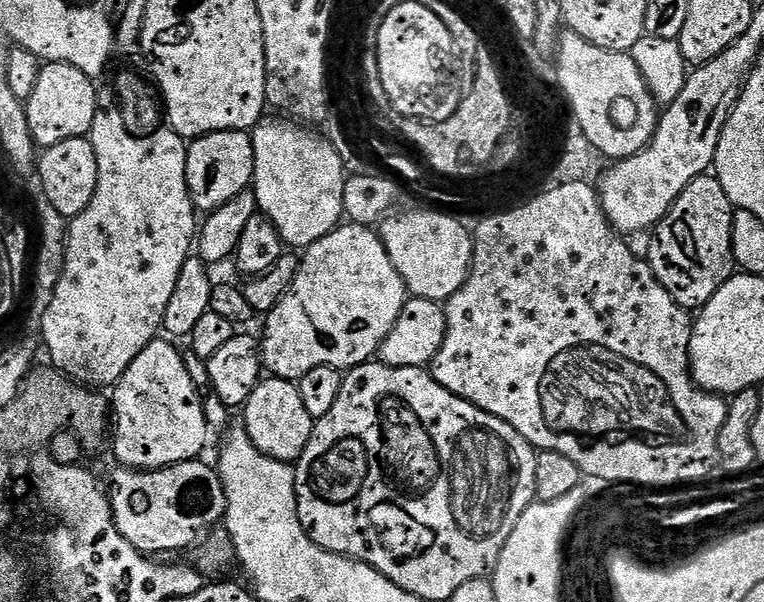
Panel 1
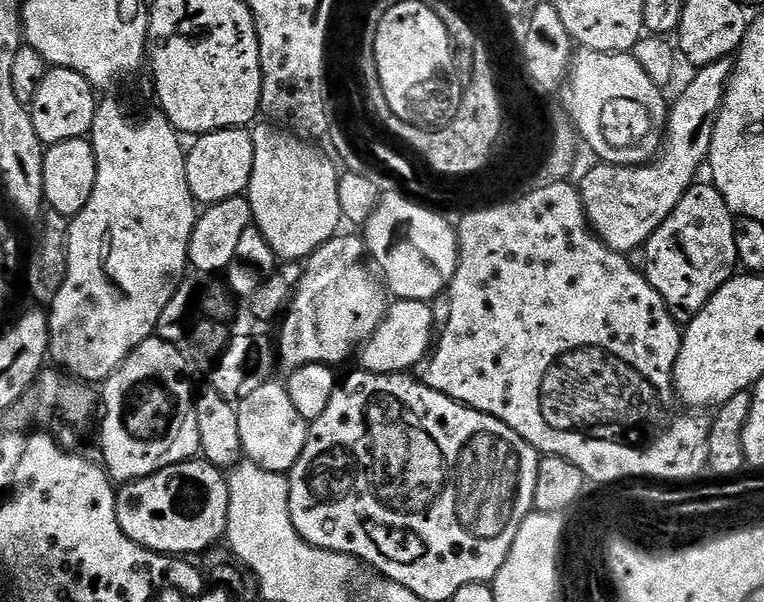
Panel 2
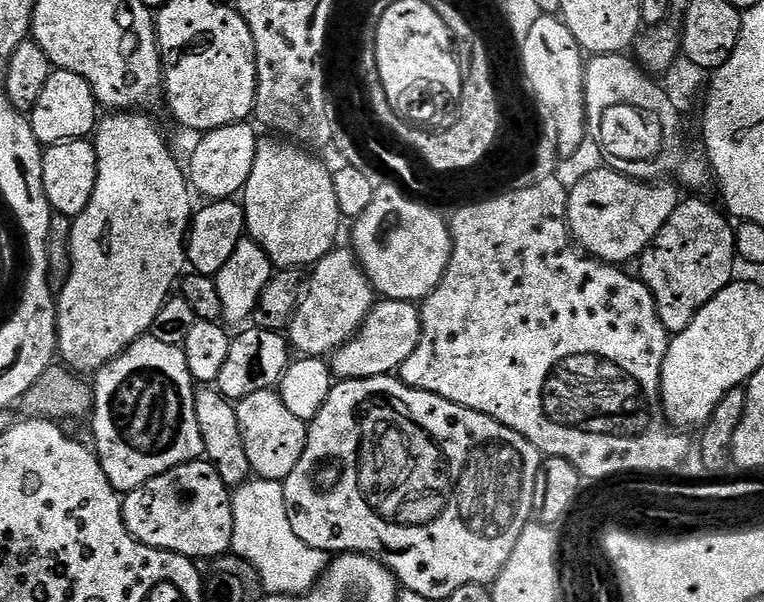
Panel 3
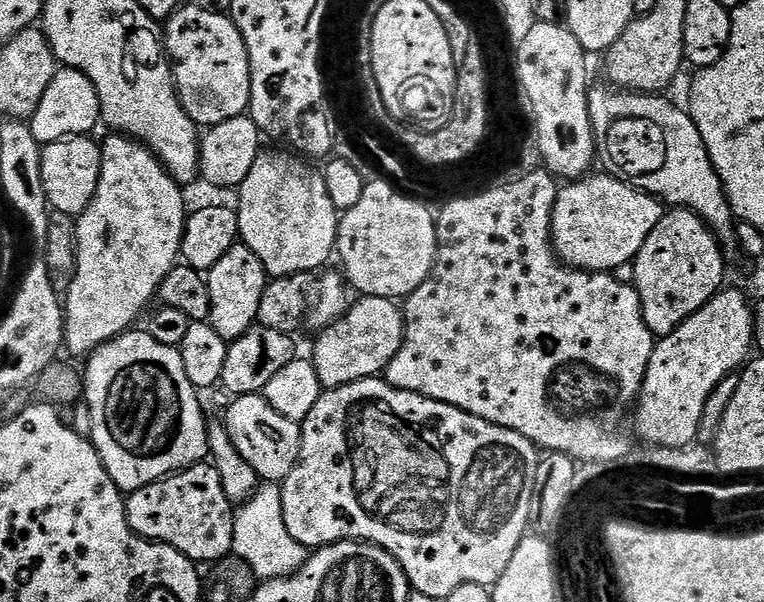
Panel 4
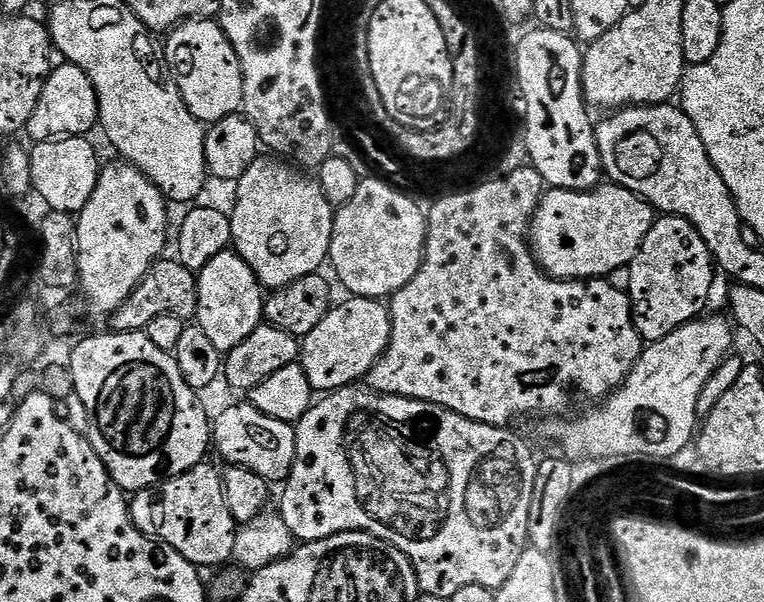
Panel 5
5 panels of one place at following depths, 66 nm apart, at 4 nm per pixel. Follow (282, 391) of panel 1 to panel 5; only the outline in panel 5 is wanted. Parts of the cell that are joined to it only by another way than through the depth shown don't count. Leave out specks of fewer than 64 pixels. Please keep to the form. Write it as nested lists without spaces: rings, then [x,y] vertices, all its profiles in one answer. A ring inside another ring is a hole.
[[[252,403],[232,404],[214,416],[212,444],[229,465],[253,471],[269,482],[283,482],[288,479],[294,466],[296,430],[291,423],[279,421],[256,409]]]

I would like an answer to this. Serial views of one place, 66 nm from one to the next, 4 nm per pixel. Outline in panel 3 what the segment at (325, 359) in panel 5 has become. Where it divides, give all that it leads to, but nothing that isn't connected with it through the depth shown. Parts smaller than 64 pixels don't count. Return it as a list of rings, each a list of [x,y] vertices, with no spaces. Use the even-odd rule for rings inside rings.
[[[381,299],[373,303],[370,314],[359,330],[331,353],[331,373],[337,381],[365,380],[399,373],[402,362],[406,362],[406,358],[410,358],[414,352],[414,346],[418,346],[421,334],[420,310],[413,301]]]

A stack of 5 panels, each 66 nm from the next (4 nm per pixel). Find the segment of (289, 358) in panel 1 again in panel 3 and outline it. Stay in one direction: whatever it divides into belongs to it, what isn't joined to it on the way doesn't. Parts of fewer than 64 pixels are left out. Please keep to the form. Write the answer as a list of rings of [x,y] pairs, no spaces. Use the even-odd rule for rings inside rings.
[[[348,246],[333,248],[315,264],[311,272],[306,280],[306,291],[301,295],[300,304],[292,315],[292,321],[288,323],[286,335],[289,345],[295,351],[297,348],[301,357],[324,358],[340,348],[362,326],[374,303],[374,289],[368,281],[368,275],[364,273],[364,267],[356,259],[355,252]]]

